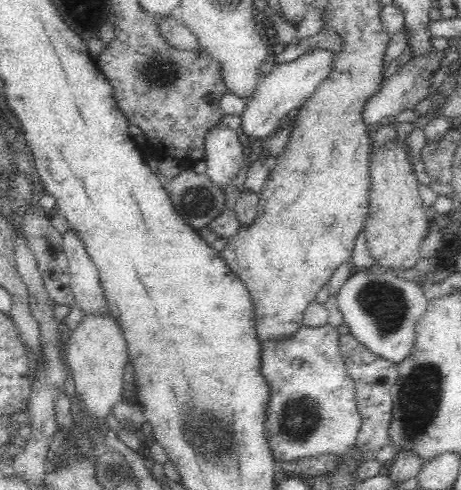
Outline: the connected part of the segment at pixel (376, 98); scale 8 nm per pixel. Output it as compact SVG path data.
M434 50L426 56L418 56L410 59L407 64L399 68L393 76L386 81L379 92L376 92L362 108L362 121L373 130L381 126L382 120L394 118L399 112L414 108L420 101L427 100L430 93L430 80L432 72L440 66L440 53Z

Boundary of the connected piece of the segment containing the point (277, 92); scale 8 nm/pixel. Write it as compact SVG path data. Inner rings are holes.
M312 48L300 54L296 60L289 63L277 64L270 74L264 74L258 84L258 92L246 104L241 114L241 126L248 140L253 140L253 145L270 136L277 128L287 121L287 114L296 106L302 105L314 92L323 80L326 80L332 68L335 54L325 48Z

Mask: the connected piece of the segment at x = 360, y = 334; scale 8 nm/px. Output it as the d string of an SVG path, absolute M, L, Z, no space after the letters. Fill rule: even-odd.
M375 269L348 277L335 298L343 314L343 324L350 328L351 335L370 352L398 364L412 352L416 321L427 309L424 293L417 281Z

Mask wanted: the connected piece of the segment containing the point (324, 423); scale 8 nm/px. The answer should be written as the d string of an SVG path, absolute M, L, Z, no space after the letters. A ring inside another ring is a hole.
M330 324L321 327L302 325L289 339L266 341L261 344L261 373L270 385L270 398L266 402L266 435L270 451L276 462L305 459L325 459L327 456L344 458L354 450L362 417L355 401L354 381L348 374L340 352L338 329Z

